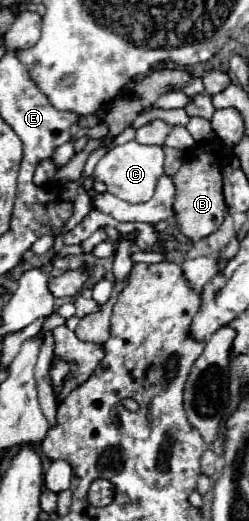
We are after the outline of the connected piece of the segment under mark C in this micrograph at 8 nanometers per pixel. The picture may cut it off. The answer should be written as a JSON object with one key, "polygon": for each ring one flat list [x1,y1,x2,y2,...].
{"polygon":[[135,140,111,148,95,166,95,180,101,180,107,186,107,192,115,194,121,200,139,204,151,200,157,180,163,176,163,148,161,146,147,146]]}

